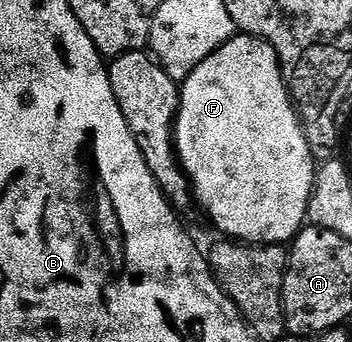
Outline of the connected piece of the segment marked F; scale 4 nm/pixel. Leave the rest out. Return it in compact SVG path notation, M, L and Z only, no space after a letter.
M234 35L221 49L216 49L203 63L199 63L189 72L189 77L180 86L181 107L177 110L177 124L175 126L175 144L177 157L181 160L181 168L193 191L196 204L205 208L207 216L213 220L215 228L226 238L246 245L285 245L301 232L309 216L309 200L313 194L313 184L317 178L318 166L311 155L311 147L305 138L305 126L293 107L289 96L289 89L281 74L281 64L277 52L259 37L248 35Z

